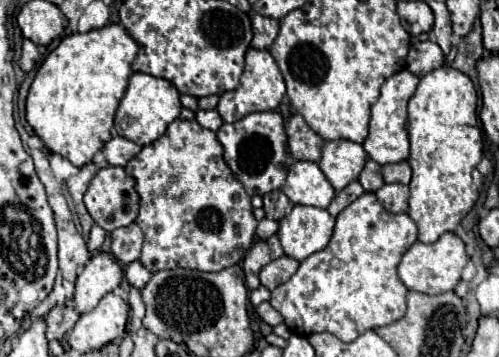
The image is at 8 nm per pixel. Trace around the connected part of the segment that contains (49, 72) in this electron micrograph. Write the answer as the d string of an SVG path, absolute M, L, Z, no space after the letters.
M110 23L98 31L94 29L88 33L74 33L64 37L60 45L44 59L26 97L26 121L50 153L68 159L74 167L84 167L94 159L96 151L100 151L106 141L112 139L110 131L114 127L114 115L126 93L128 79L132 75L130 65L136 59L136 53L138 45L122 29L122 25Z

